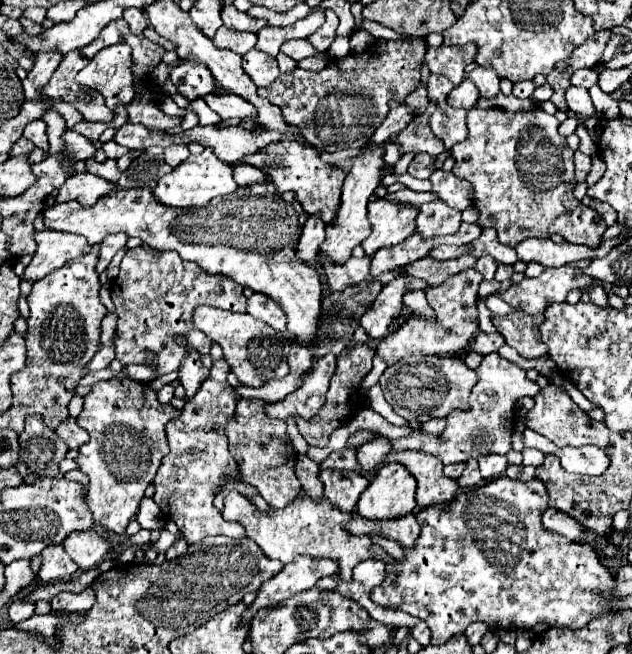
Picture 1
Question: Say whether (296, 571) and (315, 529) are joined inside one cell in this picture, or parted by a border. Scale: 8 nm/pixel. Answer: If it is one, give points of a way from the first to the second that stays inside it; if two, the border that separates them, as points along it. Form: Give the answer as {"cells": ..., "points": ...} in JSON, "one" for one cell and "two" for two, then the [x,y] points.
{"cells":"two","points":[[284,565],[293,562],[293,560],[296,560],[296,557],[304,555],[326,558],[337,562],[338,572],[336,575]]}

